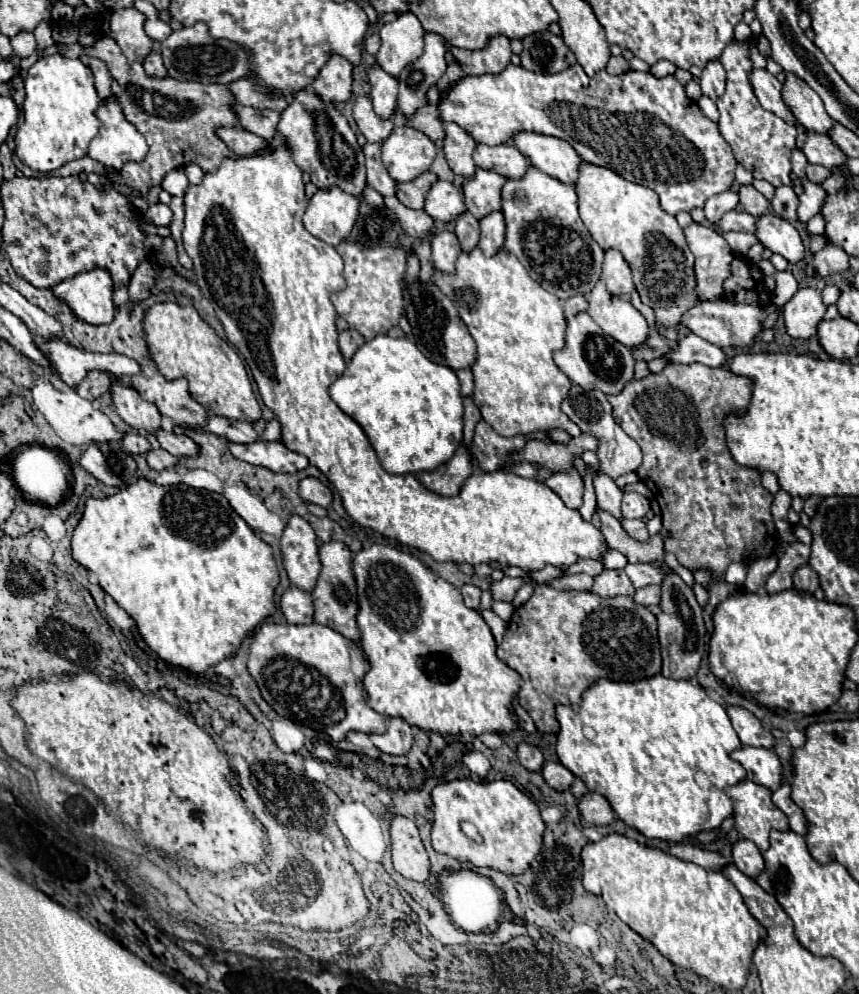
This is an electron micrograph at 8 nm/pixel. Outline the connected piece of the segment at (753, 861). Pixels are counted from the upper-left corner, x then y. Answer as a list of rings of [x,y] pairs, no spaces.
[[[740,839],[734,847],[732,847],[732,857],[734,857],[734,865],[748,875],[750,879],[756,879],[758,873],[764,869],[764,857],[758,851],[758,847],[748,841],[748,839]]]

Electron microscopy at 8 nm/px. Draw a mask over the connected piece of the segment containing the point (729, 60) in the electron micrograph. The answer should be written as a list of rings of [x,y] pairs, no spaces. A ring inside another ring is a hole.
[[[752,35],[748,41],[734,39],[722,53],[722,65],[728,73],[726,79],[726,93],[716,101],[720,111],[718,129],[722,137],[730,143],[734,157],[746,171],[754,175],[754,179],[764,179],[774,187],[790,185],[790,155],[796,143],[796,129],[790,129],[780,117],[762,109],[750,85],[752,73],[752,59],[750,59],[750,41],[756,43],[758,35]]]

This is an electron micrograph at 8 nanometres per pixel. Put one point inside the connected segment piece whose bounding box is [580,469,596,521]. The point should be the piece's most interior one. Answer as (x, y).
(589, 507)

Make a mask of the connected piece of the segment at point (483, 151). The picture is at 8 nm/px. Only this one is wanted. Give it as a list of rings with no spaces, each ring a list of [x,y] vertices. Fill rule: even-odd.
[[[478,143],[474,151],[474,163],[480,169],[490,169],[506,179],[522,179],[530,167],[528,159],[512,143],[496,147]]]

